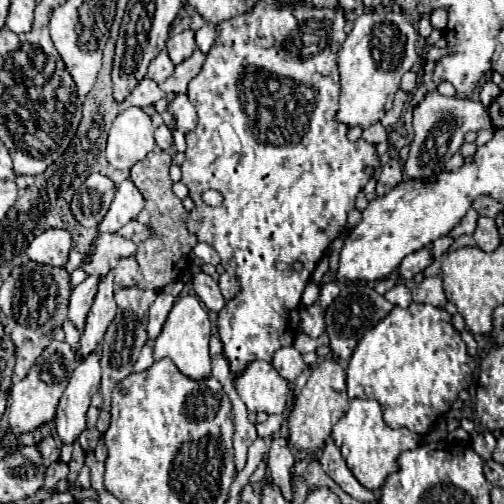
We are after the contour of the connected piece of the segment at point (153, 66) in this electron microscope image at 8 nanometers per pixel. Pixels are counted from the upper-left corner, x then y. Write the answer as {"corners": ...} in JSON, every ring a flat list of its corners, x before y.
{"corners":[[162,51,162,53,150,63,150,67,148,67,148,77,154,79,156,83,162,83,164,79,168,79,168,77,172,75,172,71,174,71,172,59,168,57,166,51]]}

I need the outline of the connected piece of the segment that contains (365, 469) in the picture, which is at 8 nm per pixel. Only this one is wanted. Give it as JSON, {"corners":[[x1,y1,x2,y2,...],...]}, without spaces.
{"corners":[[350,399,348,411,332,429,332,439,342,451,352,475,368,489,380,489,386,475,398,469,398,455,420,445,420,437,416,433,408,429,392,429,384,423,382,407,376,399]]}

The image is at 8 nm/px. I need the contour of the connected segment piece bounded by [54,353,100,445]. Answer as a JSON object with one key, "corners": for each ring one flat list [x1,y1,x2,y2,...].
{"corners":[[92,353,82,359,74,369,68,387,56,409,56,437,60,445,74,443,86,429,86,411,90,407,92,395,100,385,100,365,98,355]]}

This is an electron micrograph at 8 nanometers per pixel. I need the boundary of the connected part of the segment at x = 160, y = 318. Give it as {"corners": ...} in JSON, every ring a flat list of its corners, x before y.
{"corners":[[174,281,158,293,158,299,154,301,152,311,150,311,150,319,148,319,148,339,156,339,160,335,162,325,174,305,174,299,180,295,182,287,184,287,182,281]]}

